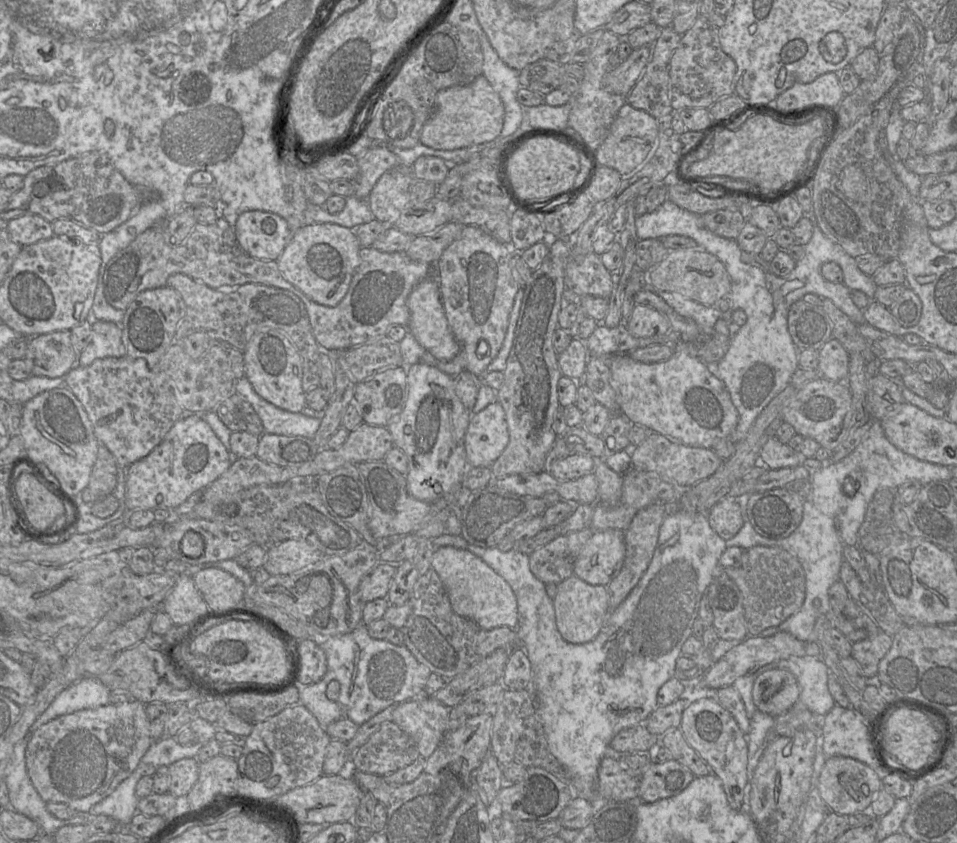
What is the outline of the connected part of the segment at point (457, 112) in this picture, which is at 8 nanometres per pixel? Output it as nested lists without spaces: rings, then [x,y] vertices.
[[[480,75],[468,85],[450,87],[437,93],[434,111],[422,128],[420,143],[436,150],[456,150],[490,142],[500,135],[504,116],[505,108],[499,94]]]

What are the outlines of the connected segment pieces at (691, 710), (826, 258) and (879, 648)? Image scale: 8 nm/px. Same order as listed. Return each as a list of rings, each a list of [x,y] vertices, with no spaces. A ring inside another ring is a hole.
[[[701,698],[685,708],[679,729],[687,743],[712,768],[712,773],[721,779],[730,807],[741,810],[749,781],[747,734],[741,731],[731,713],[716,700]]]
[[[669,199],[655,211],[637,217],[635,227],[639,240],[662,239],[669,235],[688,236],[696,241],[698,248],[715,255],[728,271],[731,279],[731,310],[743,310],[747,321],[733,336],[730,334],[730,347],[721,361],[707,365],[710,372],[725,384],[739,413],[739,421],[733,433],[734,442],[747,435],[761,411],[787,387],[799,368],[800,350],[788,331],[791,305],[807,293],[817,294],[821,298],[832,300],[858,326],[865,320],[863,310],[851,298],[851,290],[862,291],[873,300],[877,288],[873,278],[859,269],[856,259],[833,242],[816,223],[813,225],[812,237],[805,245],[804,256],[796,261],[793,271],[785,277],[773,274],[769,262],[763,260],[759,254],[743,251],[736,239],[718,236],[700,226],[700,215],[679,207]],[[827,262],[835,262],[841,267],[842,283],[832,283],[822,276],[821,268]]]
[[[880,632],[874,638],[853,643],[851,657],[859,663],[867,677],[875,680],[877,679],[878,664],[890,650],[892,642],[892,636]]]

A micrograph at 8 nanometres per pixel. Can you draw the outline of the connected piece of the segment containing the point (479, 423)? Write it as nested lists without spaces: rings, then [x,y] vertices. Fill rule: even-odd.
[[[496,400],[470,418],[464,437],[466,458],[471,467],[489,467],[509,442],[505,412]]]

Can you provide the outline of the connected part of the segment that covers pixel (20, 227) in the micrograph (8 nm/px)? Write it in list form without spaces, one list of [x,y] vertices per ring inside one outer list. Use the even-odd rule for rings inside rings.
[[[26,214],[8,221],[7,232],[12,241],[27,246],[54,236],[52,223],[37,214]]]

